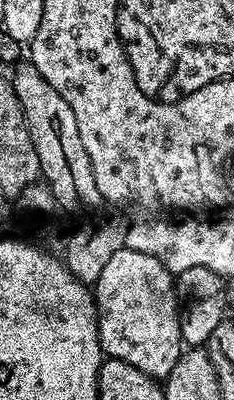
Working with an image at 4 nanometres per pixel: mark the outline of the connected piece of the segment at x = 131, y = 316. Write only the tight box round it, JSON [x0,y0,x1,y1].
[95,245,183,380]

